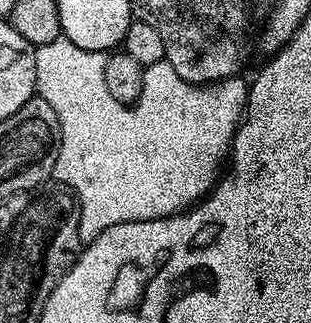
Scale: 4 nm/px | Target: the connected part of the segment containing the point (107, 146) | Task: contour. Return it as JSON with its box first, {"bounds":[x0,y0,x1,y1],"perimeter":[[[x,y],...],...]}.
{"bounds":[35,36,249,243],"perimeter":[[[60,36],[53,43],[45,43],[44,45],[38,46],[35,51],[35,88],[38,96],[45,99],[45,103],[49,103],[49,107],[53,107],[53,111],[57,111],[57,119],[61,123],[61,143],[59,144],[59,154],[57,155],[57,163],[55,164],[55,172],[53,174],[54,180],[60,186],[66,187],[73,194],[78,207],[79,207],[79,240],[83,243],[90,243],[97,239],[97,235],[101,235],[109,227],[117,227],[117,223],[129,223],[130,221],[152,221],[153,219],[161,219],[162,217],[171,217],[175,213],[182,213],[191,208],[192,205],[198,205],[212,189],[215,188],[216,181],[221,176],[221,170],[224,168],[225,162],[228,160],[231,152],[231,141],[235,137],[235,132],[239,129],[239,122],[243,120],[245,116],[245,110],[247,107],[247,91],[249,88],[248,82],[242,76],[236,75],[234,77],[226,77],[224,81],[216,81],[214,85],[191,85],[185,79],[181,79],[181,75],[177,75],[177,71],[173,71],[173,67],[169,62],[162,61],[161,63],[153,63],[152,65],[146,66],[143,71],[143,86],[141,87],[141,95],[139,100],[134,105],[122,105],[117,103],[117,99],[113,99],[113,95],[109,95],[108,89],[105,87],[105,63],[107,57],[97,51],[85,51],[81,47],[77,47],[77,43],[73,43],[68,37]]]}

